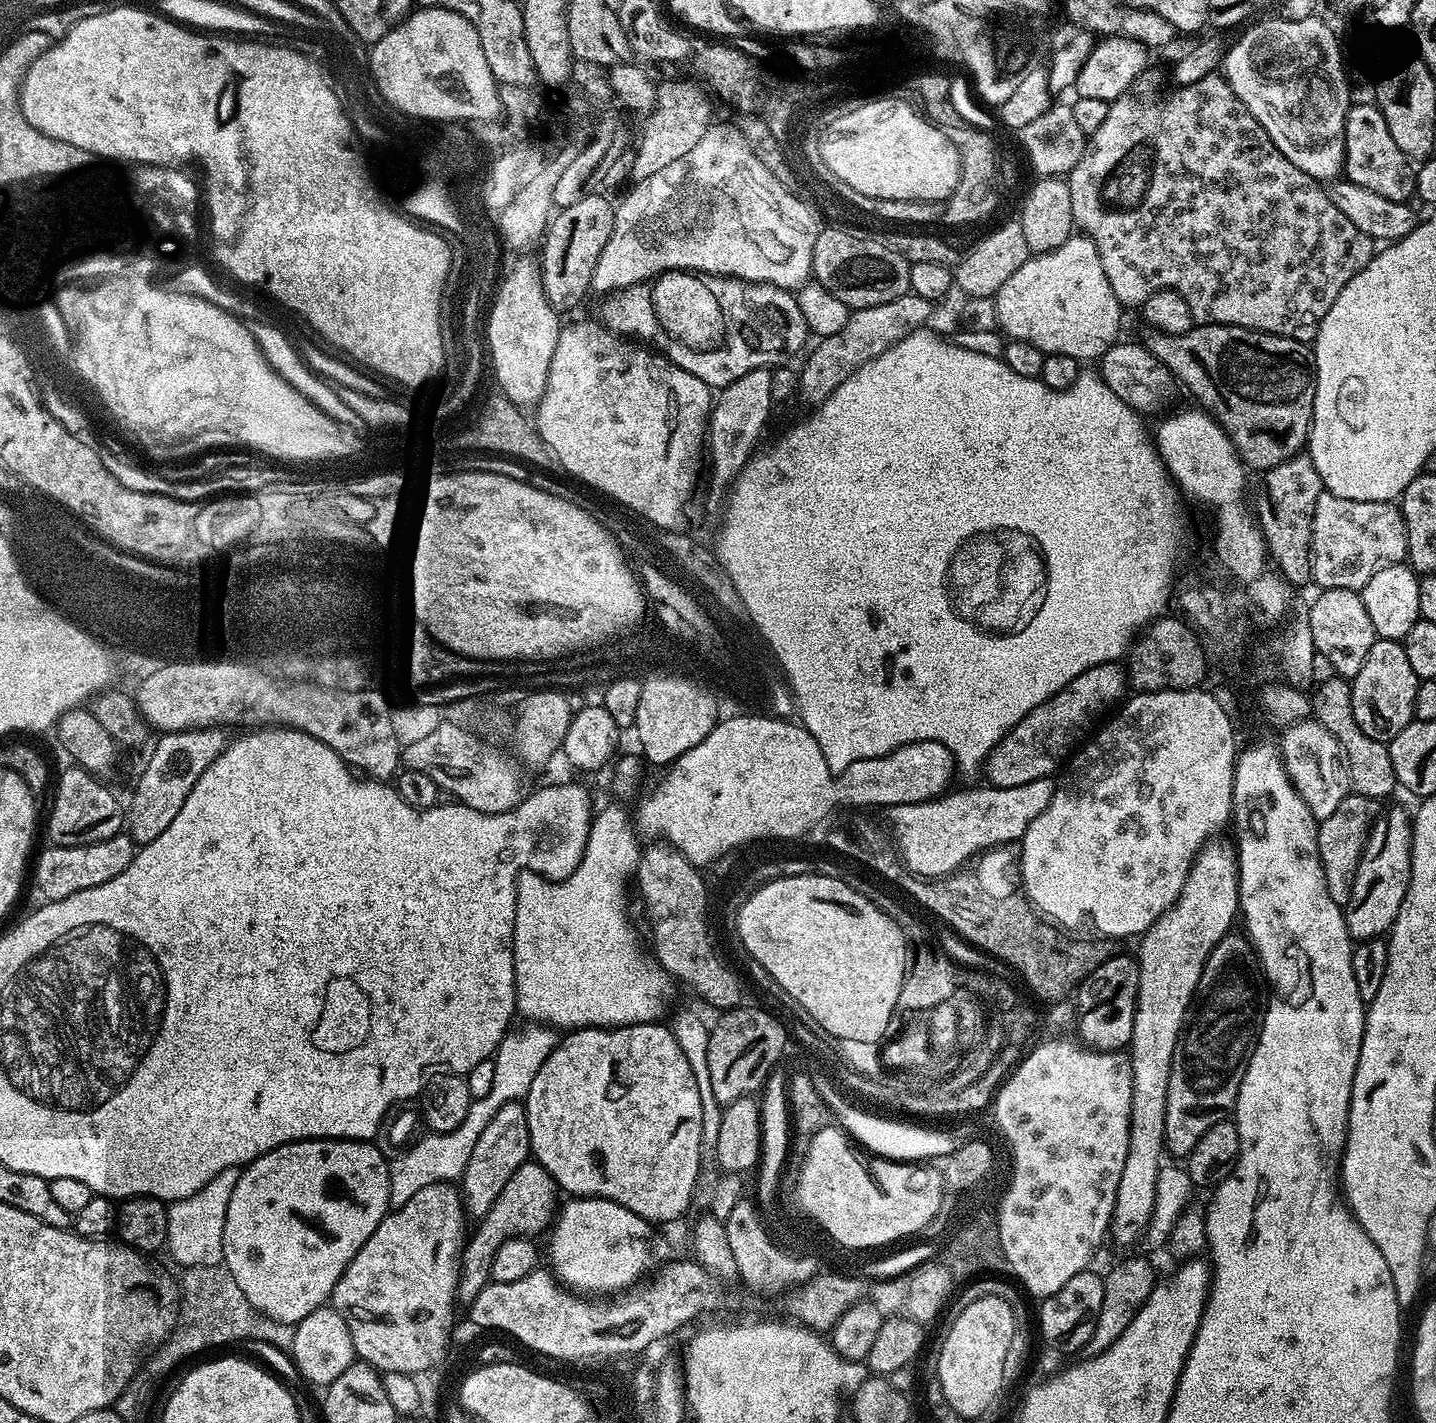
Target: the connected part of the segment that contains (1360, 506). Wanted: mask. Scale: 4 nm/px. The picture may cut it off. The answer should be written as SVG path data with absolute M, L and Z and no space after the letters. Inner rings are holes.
M1325 490L1320 493L1318 502L1314 506L1308 553L1312 571L1311 583L1317 584L1317 589L1337 588L1359 592L1378 570L1391 564L1405 563L1408 554L1408 539L1404 515L1392 502L1362 502L1350 498L1338 498L1332 492Z

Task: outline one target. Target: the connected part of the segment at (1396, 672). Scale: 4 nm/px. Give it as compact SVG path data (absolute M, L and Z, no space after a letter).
M1378 638L1374 646L1370 646L1370 654L1366 654L1366 662L1362 662L1362 668L1350 680L1354 718L1362 734L1370 734L1370 738L1387 744L1403 728L1412 723L1414 719L1412 680L1415 676L1410 662L1406 659L1406 652L1401 641Z

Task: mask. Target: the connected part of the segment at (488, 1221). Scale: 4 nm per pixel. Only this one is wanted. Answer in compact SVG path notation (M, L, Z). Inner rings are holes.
M528 1162L520 1167L516 1175L507 1180L506 1186L500 1191L499 1198L493 1202L491 1210L481 1219L480 1229L473 1237L472 1235L469 1237L461 1259L461 1285L483 1286L491 1283L493 1260L498 1246L502 1246L503 1242L508 1240L534 1236L534 1233L543 1228L544 1223L546 1226L558 1208L556 1195L558 1195L556 1185L546 1182L546 1173L541 1166Z

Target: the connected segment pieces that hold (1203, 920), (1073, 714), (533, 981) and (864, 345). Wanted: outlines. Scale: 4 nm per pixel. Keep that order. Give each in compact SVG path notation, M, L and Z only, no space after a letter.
M1216 843L1205 844L1196 853L1196 858L1192 861L1192 869L1188 871L1188 877L1179 896L1138 940L1140 944L1140 956L1138 955L1140 981L1138 982L1134 1030L1130 1045L1132 1077L1134 1078L1130 1106L1130 1146L1126 1150L1126 1166L1122 1166L1122 1178L1118 1182L1110 1225L1110 1236L1113 1236L1120 1244L1132 1244L1138 1238L1140 1240L1155 1210L1156 1179L1162 1165L1160 1155L1165 1155L1166 1152L1164 1119L1166 1118L1166 1098L1170 1086L1174 1050L1180 1032L1184 1029L1184 1021L1188 1019L1206 958L1210 950L1214 950L1217 942L1233 927L1232 919L1237 919L1238 916L1240 873L1236 853L1231 843Z
M1117 661L1084 671L1056 696L1028 712L992 749L984 764L989 783L993 787L1009 788L1025 785L1040 777L1051 777L1063 758L1067 759L1073 751L1072 746L1080 732L1093 724L1106 705L1118 704L1125 697L1125 690L1128 690L1127 671Z
M597 843L590 852L591 860L587 866L581 866L569 880L553 882L551 879L537 875L531 870L520 873L516 882L516 917L514 918L514 938L512 939L512 957L514 958L514 974L516 975L516 1011L525 1021L537 1025L549 1025L556 1030L575 1030L577 1028L627 1028L629 1024L650 1024L659 1021L664 1012L664 1004L660 1001L660 992L652 985L652 974L646 968L636 968L640 960L640 948L636 945L636 936L628 922L628 900L624 890L628 875L638 868L637 858L626 858L617 862L614 870L606 870L604 864L604 848Z
M909 294L894 298L894 302L884 302L882 306L855 309L844 329L832 337L821 339L805 362L804 368L799 369L799 399L802 398L813 406L826 403L834 390L838 390L838 386L850 379L863 364L878 358L911 332L923 329L927 325L924 323L932 316L932 308L933 301Z

